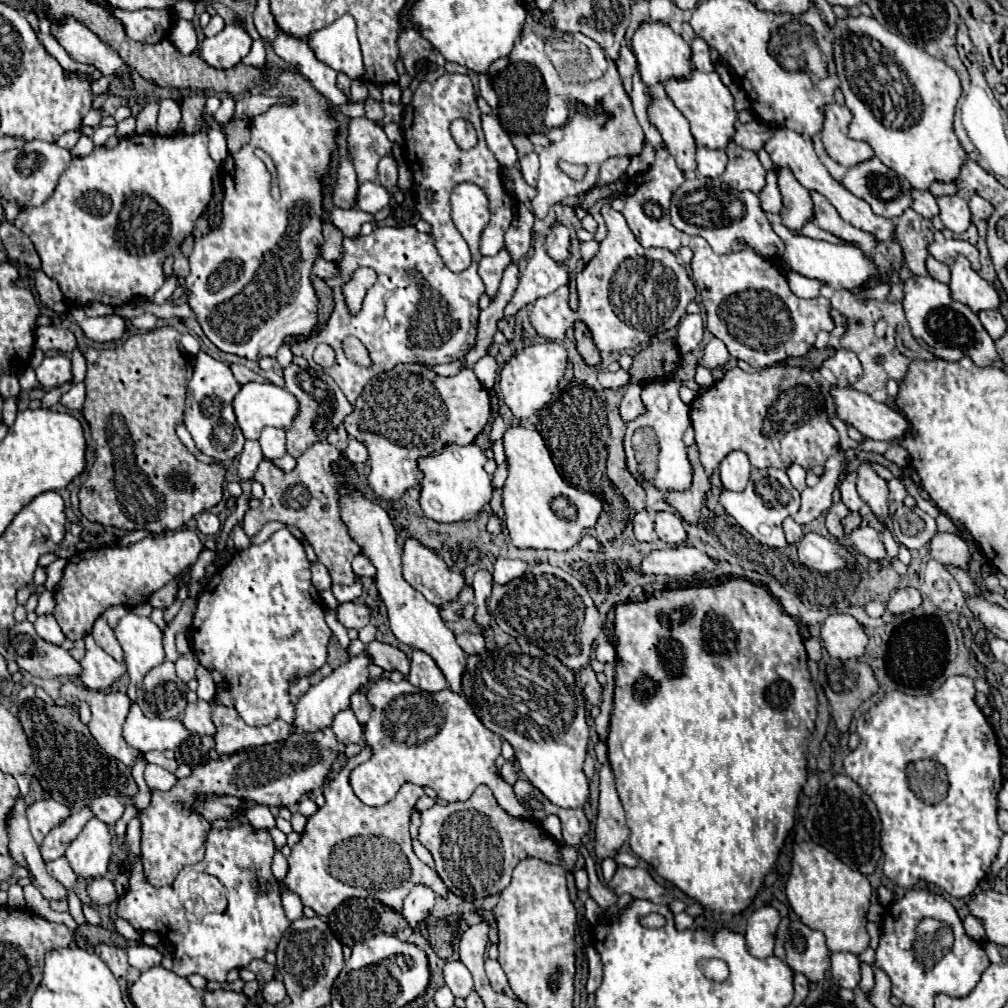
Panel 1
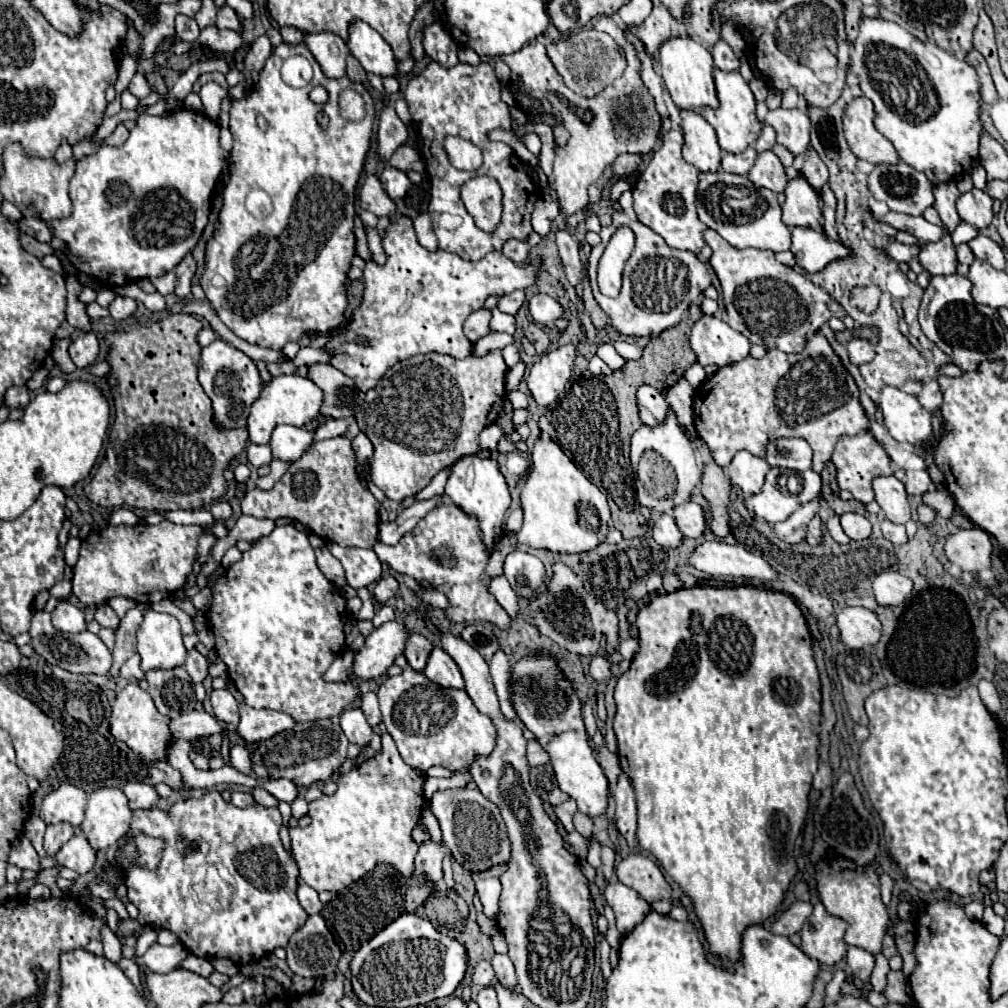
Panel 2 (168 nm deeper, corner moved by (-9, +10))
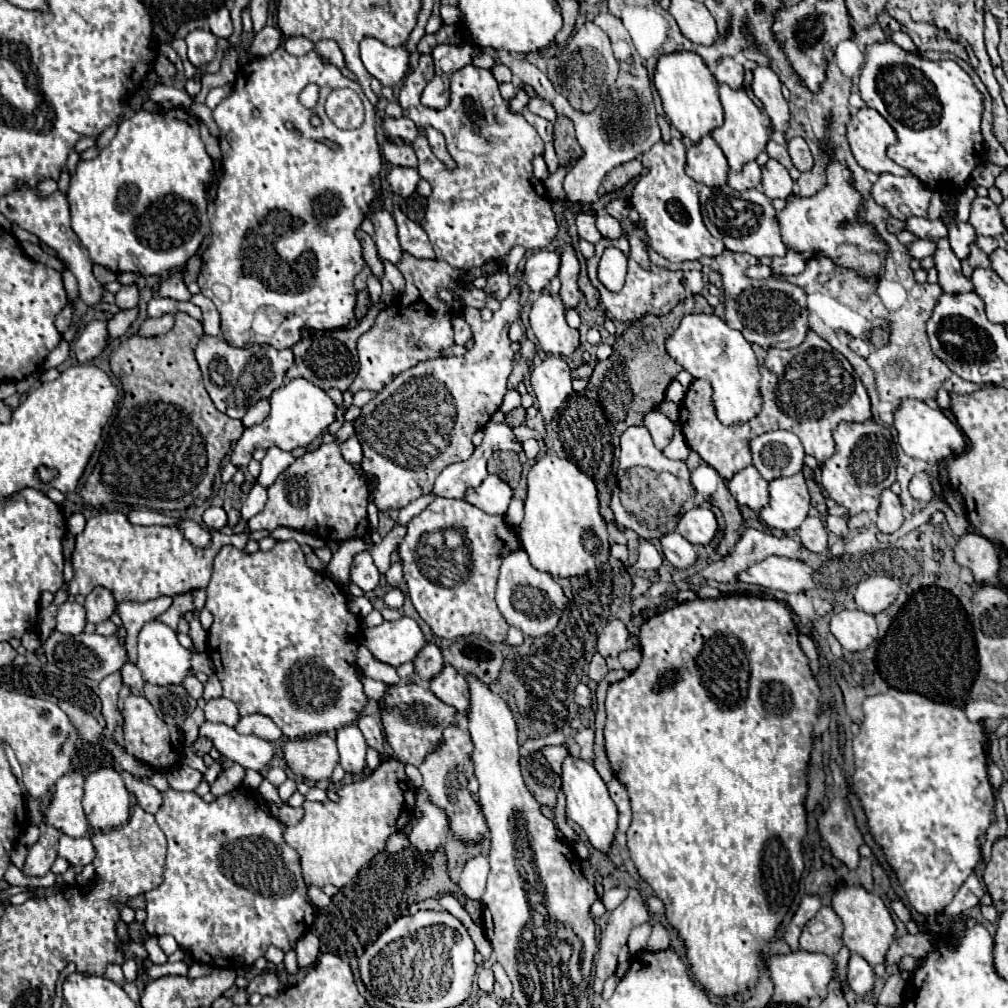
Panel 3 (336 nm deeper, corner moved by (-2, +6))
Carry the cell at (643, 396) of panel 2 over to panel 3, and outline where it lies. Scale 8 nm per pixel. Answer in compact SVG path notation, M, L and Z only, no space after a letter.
M650 410L644 416L644 426L648 428L654 444L660 450L664 450L668 446L670 438L672 438L672 430L674 430L672 420L666 418L666 416L662 416L662 412L658 412L658 410Z

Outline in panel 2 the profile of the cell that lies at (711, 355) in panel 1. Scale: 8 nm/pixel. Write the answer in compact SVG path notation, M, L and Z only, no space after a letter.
M703 316L691 328L689 346L695 352L699 364L715 364L721 368L747 358L751 342L727 322L715 316Z

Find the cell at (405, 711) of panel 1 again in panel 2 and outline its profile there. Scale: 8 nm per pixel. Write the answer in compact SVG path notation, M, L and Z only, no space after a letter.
M407 668L399 676L383 680L377 690L377 698L383 714L383 724L395 738L403 762L411 768L423 772L431 766L467 770L477 754L487 756L493 750L493 722L489 716L477 712L465 690L441 690L433 686L421 672Z

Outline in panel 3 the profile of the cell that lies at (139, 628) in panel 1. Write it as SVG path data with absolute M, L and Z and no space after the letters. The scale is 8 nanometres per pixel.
M150 620L142 626L142 630L138 634L138 662L136 664L142 672L142 678L146 682L158 684L158 686L182 684L182 680L188 672L204 672L208 676L215 673L214 664L208 654L195 654L182 648L176 638L176 630L172 630L170 626L162 624L158 620Z

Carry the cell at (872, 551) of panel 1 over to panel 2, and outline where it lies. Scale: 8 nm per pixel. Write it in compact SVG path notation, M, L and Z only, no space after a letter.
M853 512L841 514L839 522L841 522L843 532L851 540L865 540L865 538L871 536L871 522L865 516L861 516L861 514L853 514Z

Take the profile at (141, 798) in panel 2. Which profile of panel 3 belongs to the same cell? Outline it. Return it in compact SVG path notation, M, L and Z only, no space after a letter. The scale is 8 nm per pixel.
M128 772L122 774L124 778L124 784L126 784L126 790L136 798L136 804L144 810L144 812L150 812L154 814L160 806L162 806L162 794L146 780L138 780L134 776L130 776Z

